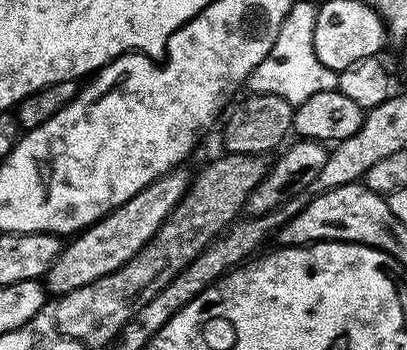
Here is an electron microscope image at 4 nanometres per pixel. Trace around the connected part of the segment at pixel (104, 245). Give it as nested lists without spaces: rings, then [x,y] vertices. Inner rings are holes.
[[[181,165],[172,168],[162,177],[158,177],[142,193],[130,197],[126,205],[114,209],[105,219],[99,219],[91,227],[79,232],[71,240],[72,243],[61,250],[58,261],[50,265],[46,276],[46,287],[53,296],[59,297],[74,289],[82,289],[82,285],[90,285],[90,281],[98,281],[98,277],[106,277],[106,273],[114,273],[130,261],[130,257],[138,254],[146,244],[158,233],[158,229],[170,217],[170,213],[182,201],[188,191],[190,171]]]

